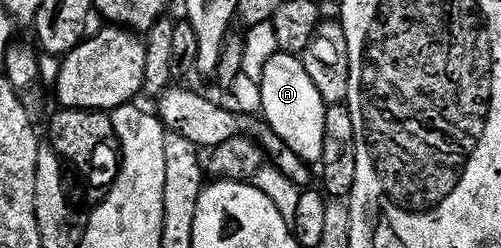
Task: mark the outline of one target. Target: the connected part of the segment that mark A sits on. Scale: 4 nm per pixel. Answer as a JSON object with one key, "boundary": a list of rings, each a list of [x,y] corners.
{"boundary":[[[279,52],[267,60],[259,83],[261,110],[267,126],[278,134],[285,150],[305,164],[320,163],[324,146],[324,118],[327,103],[311,80],[304,61],[298,55]]]}

